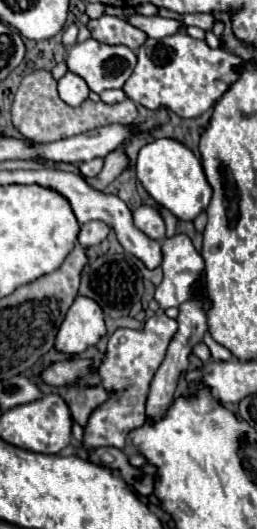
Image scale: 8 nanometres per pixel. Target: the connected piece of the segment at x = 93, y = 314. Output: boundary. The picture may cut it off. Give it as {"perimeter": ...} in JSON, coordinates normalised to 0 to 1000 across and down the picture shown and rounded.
{"perimeter":[[[307,560],[230,620],[214,658],[261,669],[315,669],[370,654],[409,631],[409,594],[385,586],[385,575],[362,563]]]}

